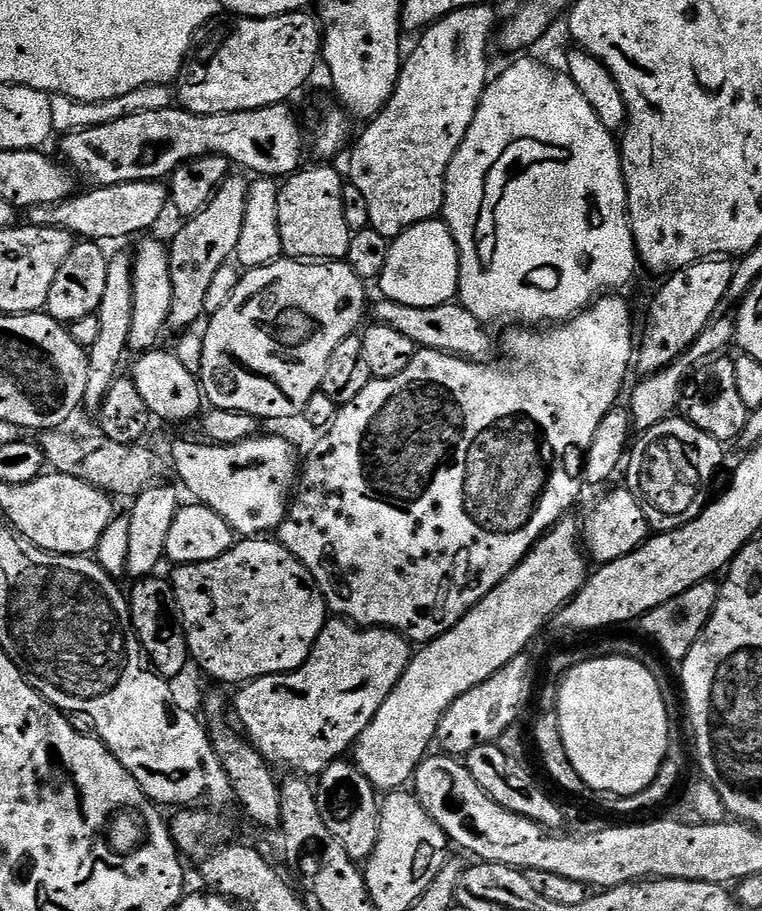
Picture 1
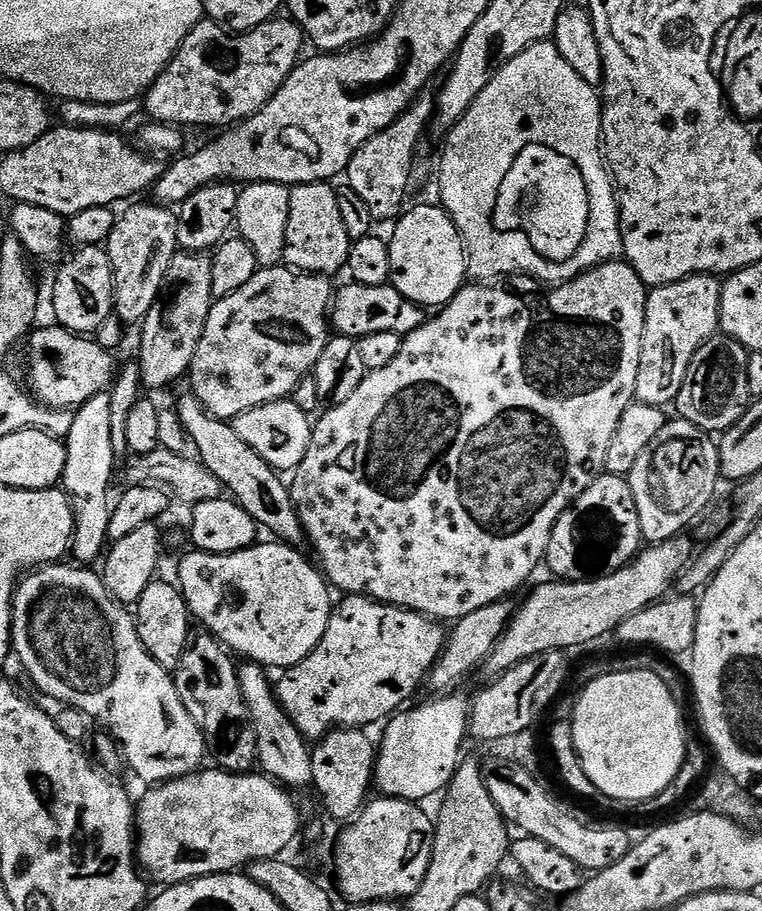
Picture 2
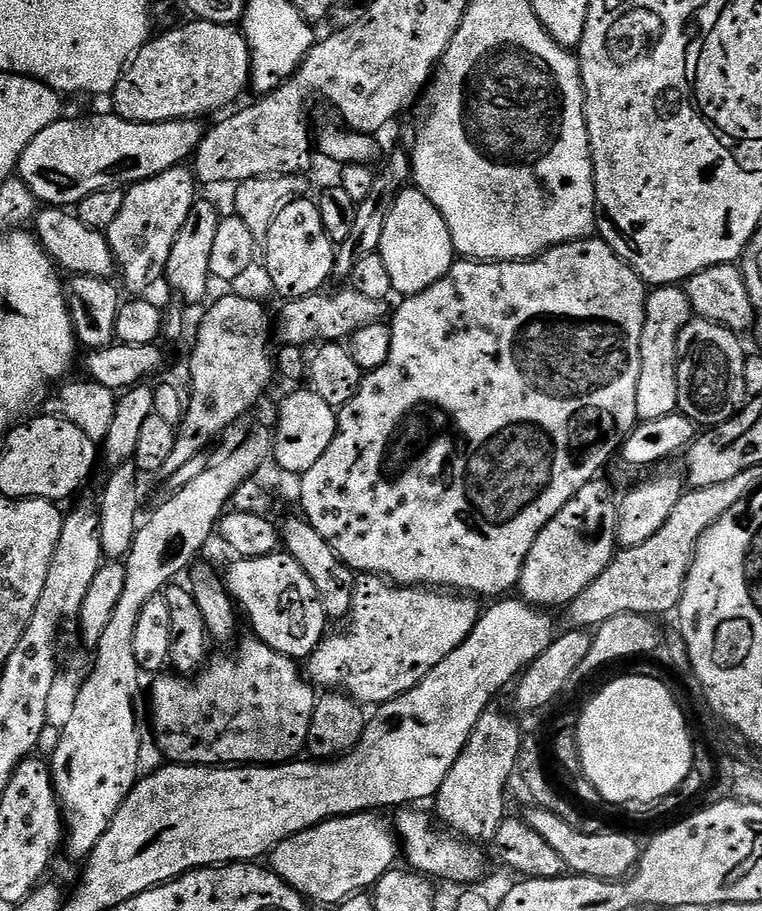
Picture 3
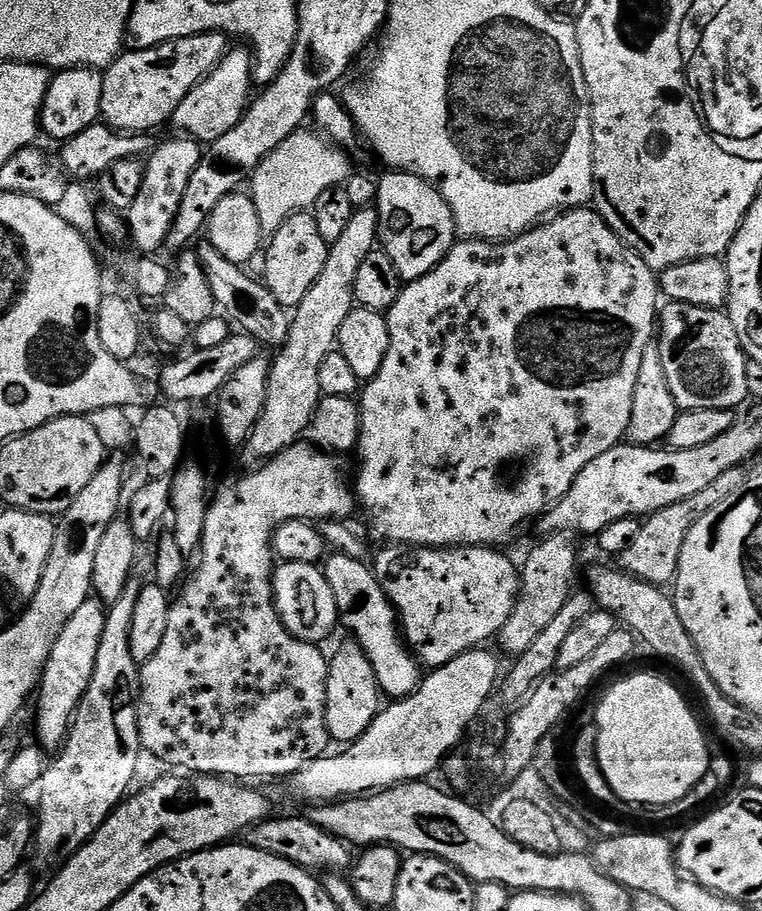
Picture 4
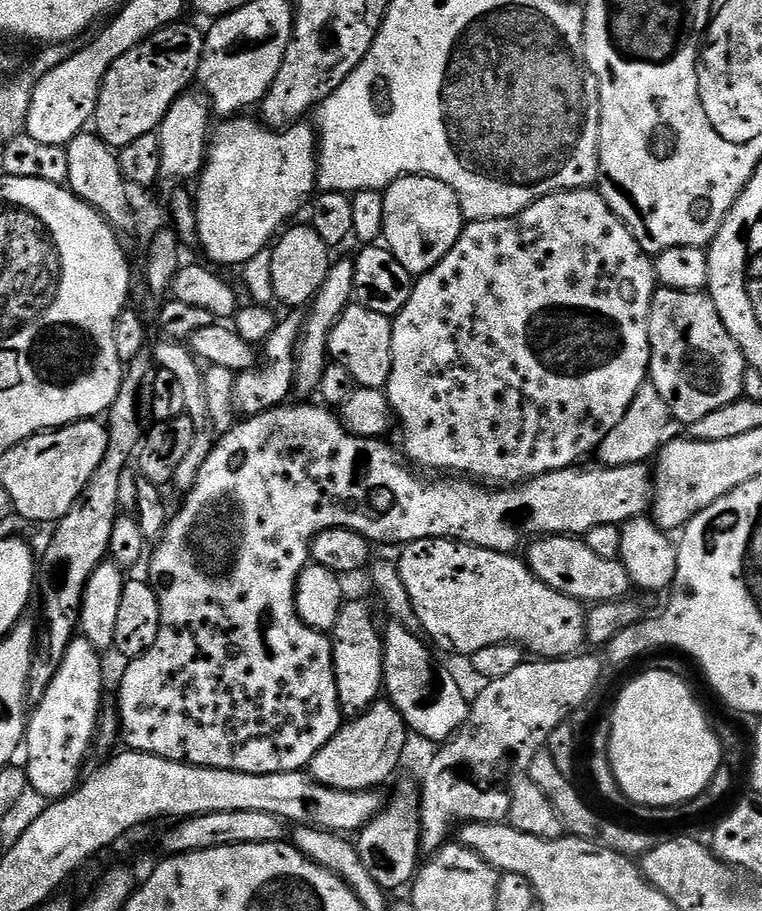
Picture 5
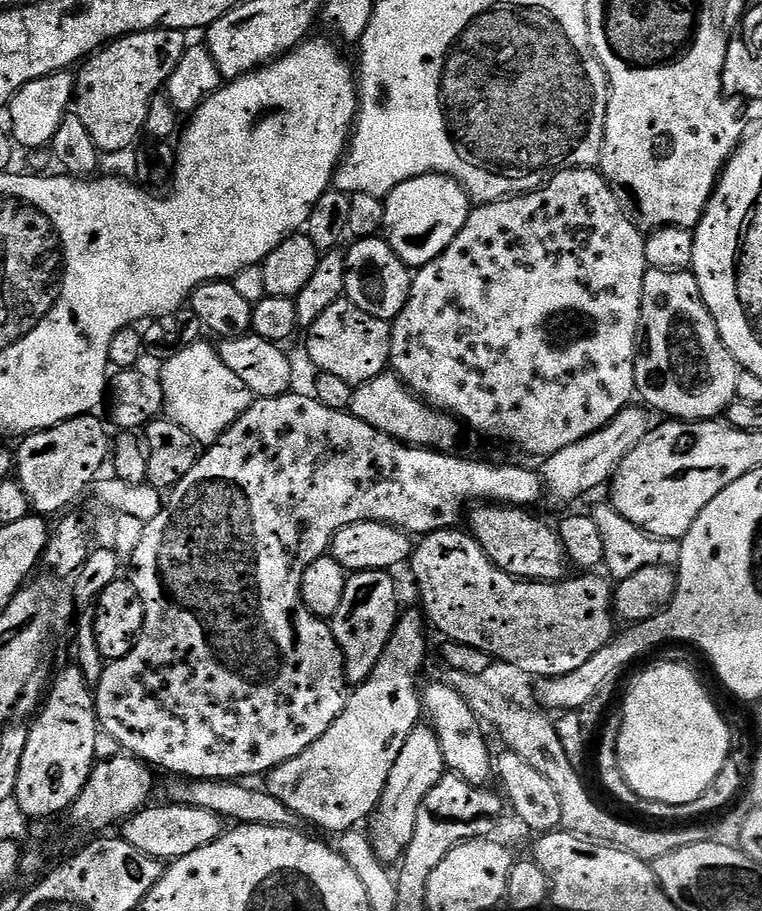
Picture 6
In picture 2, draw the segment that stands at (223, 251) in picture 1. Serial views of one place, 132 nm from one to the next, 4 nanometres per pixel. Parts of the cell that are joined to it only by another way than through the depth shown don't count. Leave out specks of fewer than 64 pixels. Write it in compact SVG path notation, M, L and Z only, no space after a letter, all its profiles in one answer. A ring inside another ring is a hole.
M177 251L166 270L160 297L150 306L140 332L140 382L145 389L168 388L175 380L185 379L192 367L206 318L214 303L212 294L212 257L198 252Z

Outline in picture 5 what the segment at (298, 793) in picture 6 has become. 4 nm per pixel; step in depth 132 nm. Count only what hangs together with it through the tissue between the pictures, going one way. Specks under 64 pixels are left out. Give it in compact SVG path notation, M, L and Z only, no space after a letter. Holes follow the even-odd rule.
M381 698L360 716L341 723L338 734L314 754L310 775L322 786L347 792L367 792L379 789L396 772L404 747L408 744L410 729L402 714L387 699Z

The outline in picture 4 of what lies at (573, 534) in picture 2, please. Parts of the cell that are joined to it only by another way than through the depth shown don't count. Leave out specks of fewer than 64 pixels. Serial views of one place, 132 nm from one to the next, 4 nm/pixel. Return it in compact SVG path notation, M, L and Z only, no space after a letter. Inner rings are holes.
M552 534L529 554L524 560L524 568L519 569L520 573L520 595L517 599L514 610L510 614L510 618L502 626L502 630L498 634L500 640L500 648L508 655L508 658L521 656L528 647L534 642L534 638L538 638L538 634L542 634L542 630L546 630L546 626L558 614L558 610L562 610L562 606L567 602L568 597L574 591L572 579L576 576L576 548L571 544L569 537L564 534Z

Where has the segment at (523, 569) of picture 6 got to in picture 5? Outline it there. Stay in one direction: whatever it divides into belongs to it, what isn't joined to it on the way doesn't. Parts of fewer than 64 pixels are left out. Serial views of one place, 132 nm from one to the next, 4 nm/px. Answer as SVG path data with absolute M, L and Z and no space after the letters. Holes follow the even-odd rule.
M538 536L527 545L528 569L550 590L566 594L566 598L579 600L585 606L625 599L634 585L626 566L619 558L601 558L590 550L587 539L578 536Z

